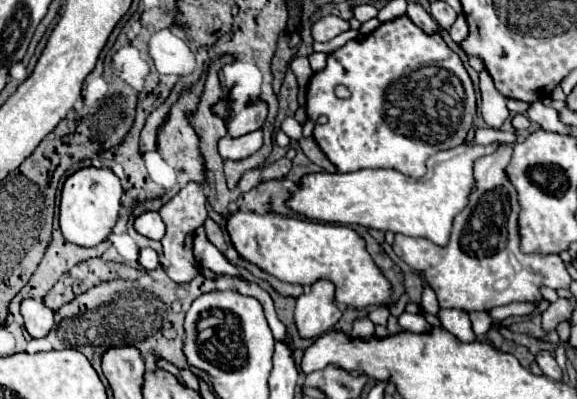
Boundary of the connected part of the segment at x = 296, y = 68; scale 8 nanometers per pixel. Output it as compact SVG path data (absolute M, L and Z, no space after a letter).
M294 57L292 63L290 63L290 69L292 69L292 73L296 75L298 85L300 85L300 87L306 87L308 79L312 77L312 69L310 69L310 65L308 65L308 59L306 59L306 57Z

